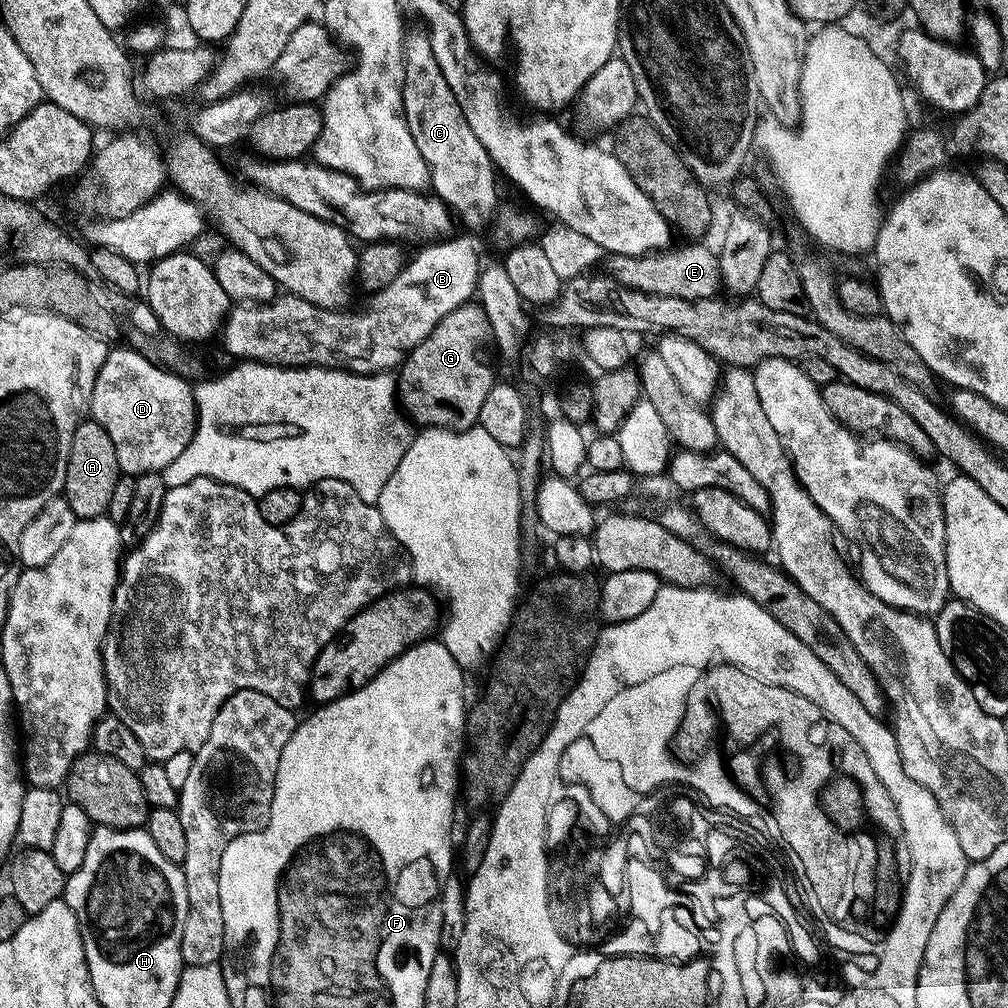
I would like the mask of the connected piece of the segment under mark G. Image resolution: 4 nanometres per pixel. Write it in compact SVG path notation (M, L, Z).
M469 302L458 306L458 310L450 310L450 314L410 350L398 369L398 404L407 419L420 426L451 428L454 432L477 427L482 401L498 380L491 366L483 360L484 343L489 340L488 319L479 303Z

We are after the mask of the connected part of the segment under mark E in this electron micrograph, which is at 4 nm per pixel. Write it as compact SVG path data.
M688 242L677 252L661 250L646 256L612 256L613 279L625 288L637 288L646 294L662 294L670 298L687 300L711 300L721 291L720 257L704 245L704 242Z

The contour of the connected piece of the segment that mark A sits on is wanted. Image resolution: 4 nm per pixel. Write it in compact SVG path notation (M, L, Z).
M91 418L81 420L74 430L74 442L70 446L66 482L62 493L66 502L70 502L70 510L74 510L77 520L89 520L107 513L110 496L121 475L118 454L114 454L114 442L110 442L110 434L102 430L97 420Z

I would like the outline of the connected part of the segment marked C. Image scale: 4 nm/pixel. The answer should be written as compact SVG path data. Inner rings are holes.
M409 31L404 37L404 85L402 86L402 102L406 122L410 126L410 134L414 134L414 142L418 145L418 151L422 158L426 158L426 166L430 173L430 188L435 195L439 196L457 217L460 216L472 228L480 228L493 219L497 211L496 204L496 178L498 172L493 167L492 160L486 148L478 142L477 135L467 125L466 118L458 101L446 82L442 69L434 58L433 47L427 31Z

